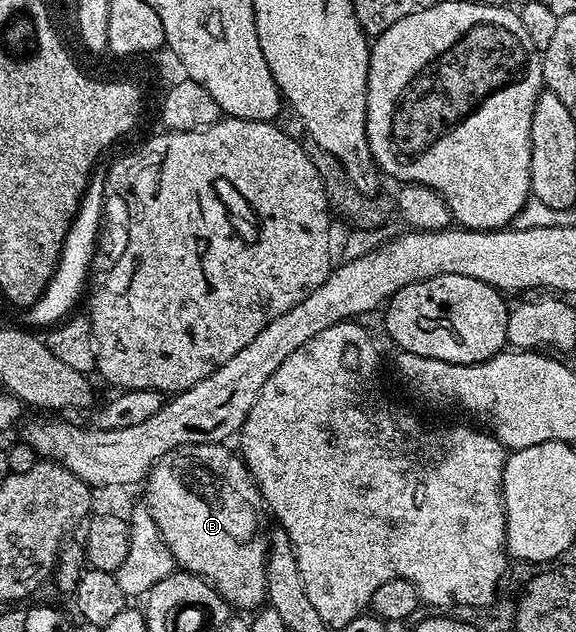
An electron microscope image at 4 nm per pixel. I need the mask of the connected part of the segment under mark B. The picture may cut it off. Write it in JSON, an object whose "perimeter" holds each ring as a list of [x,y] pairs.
{"perimeter":[[[220,442],[177,446],[156,460],[144,479],[144,506],[183,571],[205,578],[231,607],[253,611],[268,598],[268,538],[258,511],[264,503],[250,469],[228,447]]]}

